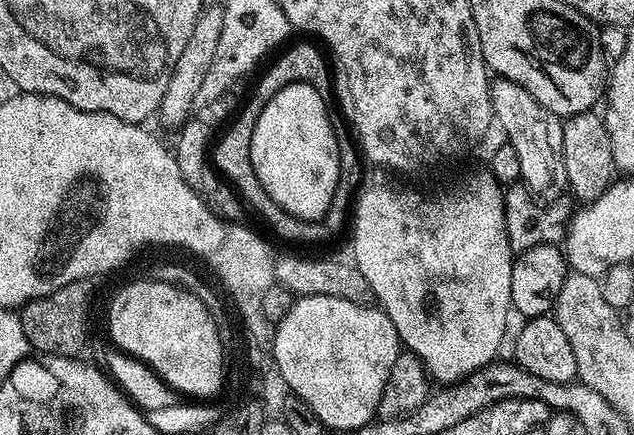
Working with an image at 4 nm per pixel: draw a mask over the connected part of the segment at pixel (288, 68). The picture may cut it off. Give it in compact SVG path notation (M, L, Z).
M305 41L299 42L298 45L291 45L292 44L282 48L280 52L264 66L264 69L266 68L265 74L254 83L253 94L246 99L245 106L242 107L241 105L240 108L236 110L235 116L237 115L237 118L233 117L232 120L228 122L225 134L223 134L218 141L216 138L215 144L212 146L211 164L214 170L216 170L230 186L233 186L233 184L237 182L237 129L253 129L257 122L257 116L263 111L265 103L270 101L285 85L289 85L293 81L305 81L311 87L315 87L315 91L319 91L319 95L326 103L334 100L333 75L326 54L322 52L320 48L317 50L315 46L308 45Z

